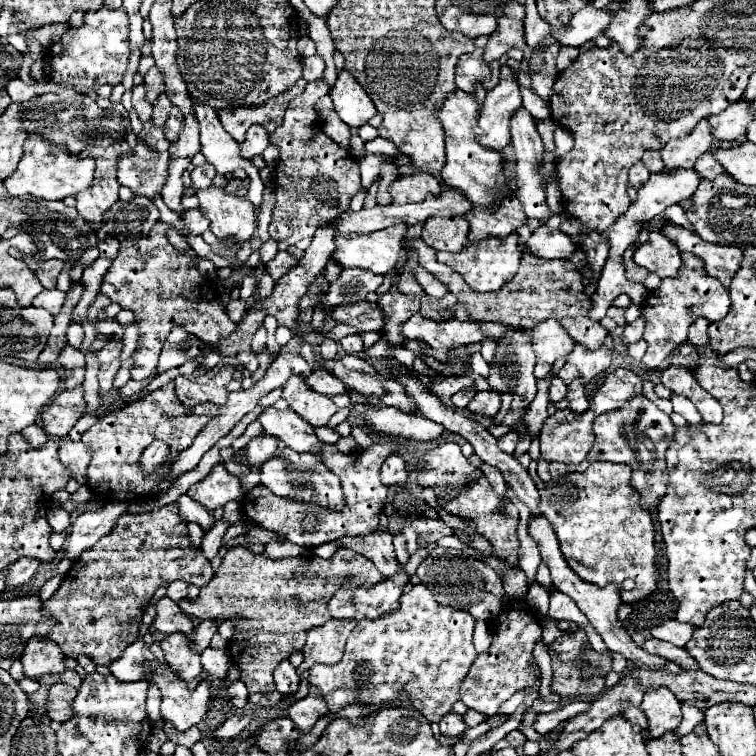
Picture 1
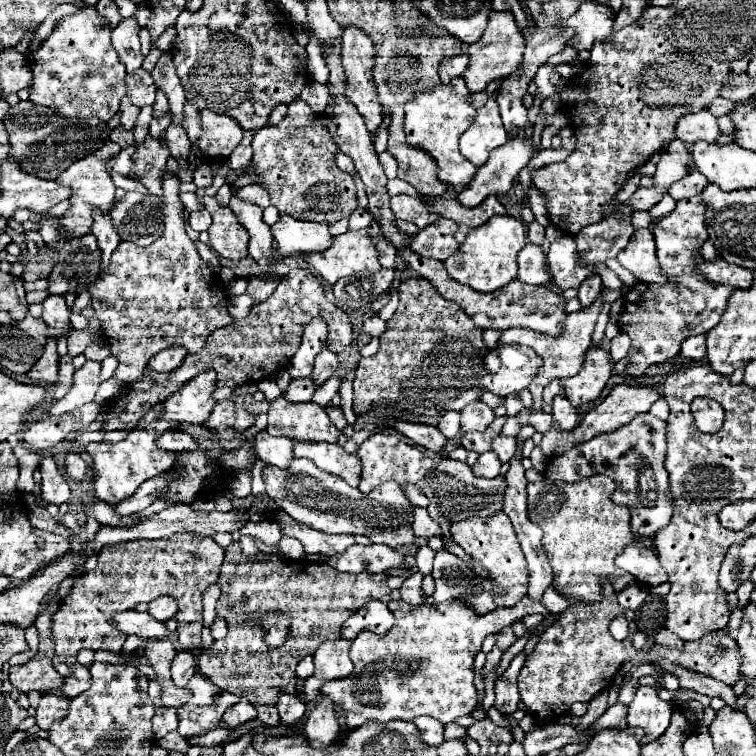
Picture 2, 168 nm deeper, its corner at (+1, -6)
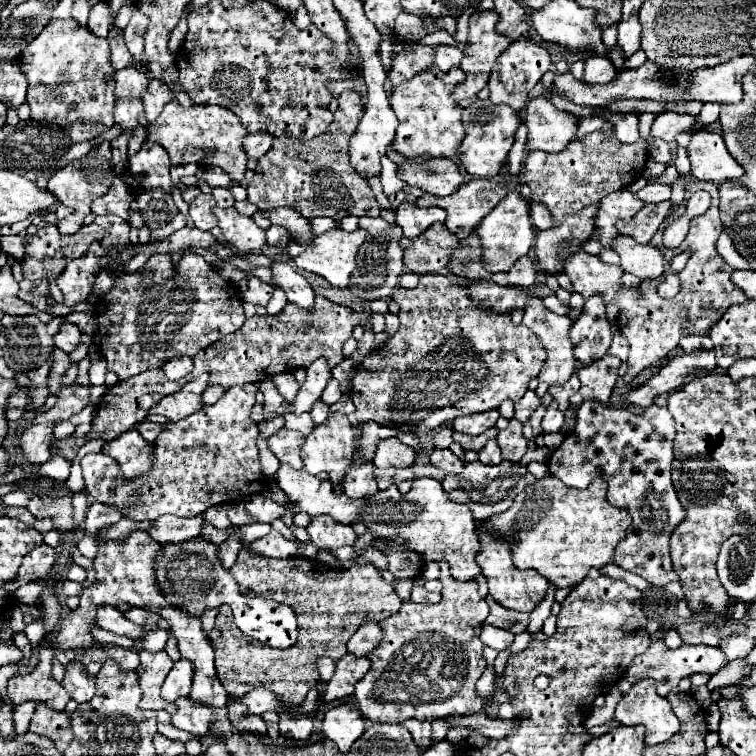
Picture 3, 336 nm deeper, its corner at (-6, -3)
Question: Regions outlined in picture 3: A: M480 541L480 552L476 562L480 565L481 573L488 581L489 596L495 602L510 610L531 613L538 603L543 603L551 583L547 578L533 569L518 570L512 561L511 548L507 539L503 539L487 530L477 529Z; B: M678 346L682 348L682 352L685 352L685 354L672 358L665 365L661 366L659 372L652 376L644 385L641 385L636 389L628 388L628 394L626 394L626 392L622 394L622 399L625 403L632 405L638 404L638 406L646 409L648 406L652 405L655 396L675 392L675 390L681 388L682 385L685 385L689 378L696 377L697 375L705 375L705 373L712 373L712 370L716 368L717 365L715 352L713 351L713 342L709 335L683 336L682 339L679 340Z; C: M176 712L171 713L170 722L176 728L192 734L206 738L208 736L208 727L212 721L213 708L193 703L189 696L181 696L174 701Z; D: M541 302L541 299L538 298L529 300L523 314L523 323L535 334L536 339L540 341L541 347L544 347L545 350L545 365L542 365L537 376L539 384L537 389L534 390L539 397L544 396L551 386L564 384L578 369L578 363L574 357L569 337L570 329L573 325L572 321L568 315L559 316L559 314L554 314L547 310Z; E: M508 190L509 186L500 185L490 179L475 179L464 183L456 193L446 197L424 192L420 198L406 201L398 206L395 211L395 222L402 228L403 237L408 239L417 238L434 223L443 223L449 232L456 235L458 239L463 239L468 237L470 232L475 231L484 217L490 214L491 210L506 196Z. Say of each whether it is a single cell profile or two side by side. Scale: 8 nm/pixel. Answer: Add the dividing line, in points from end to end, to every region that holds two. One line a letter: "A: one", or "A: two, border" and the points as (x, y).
A: one
B: two, border (712, 350), (700, 349), (685, 353)
C: one
D: one
E: two, border (414, 200), (419, 206), (439, 206), (446, 214), (444, 222)

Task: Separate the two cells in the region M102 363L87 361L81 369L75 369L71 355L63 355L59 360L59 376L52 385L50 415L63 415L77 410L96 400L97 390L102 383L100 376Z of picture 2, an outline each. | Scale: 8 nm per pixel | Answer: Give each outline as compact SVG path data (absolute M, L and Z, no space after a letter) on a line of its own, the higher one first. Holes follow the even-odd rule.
M63 355L59 360L59 376L57 378L57 383L52 385L52 389L55 389L55 391L53 391L51 399L62 399L69 393L69 390L73 387L75 371L76 369L73 366L71 355Z
M87 361L81 369L75 371L73 387L62 399L51 401L48 408L50 415L63 415L77 410L96 400L97 390L102 383L100 376L102 363Z

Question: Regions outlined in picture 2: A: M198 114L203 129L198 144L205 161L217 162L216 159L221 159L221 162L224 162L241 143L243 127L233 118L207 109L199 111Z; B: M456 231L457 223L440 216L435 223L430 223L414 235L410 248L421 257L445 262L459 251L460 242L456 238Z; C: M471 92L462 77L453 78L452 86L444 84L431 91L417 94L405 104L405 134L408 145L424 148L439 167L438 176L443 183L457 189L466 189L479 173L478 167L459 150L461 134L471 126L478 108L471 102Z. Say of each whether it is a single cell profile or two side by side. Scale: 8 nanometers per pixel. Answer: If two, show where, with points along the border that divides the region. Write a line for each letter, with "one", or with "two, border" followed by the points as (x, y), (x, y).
A: one
B: one
C: one

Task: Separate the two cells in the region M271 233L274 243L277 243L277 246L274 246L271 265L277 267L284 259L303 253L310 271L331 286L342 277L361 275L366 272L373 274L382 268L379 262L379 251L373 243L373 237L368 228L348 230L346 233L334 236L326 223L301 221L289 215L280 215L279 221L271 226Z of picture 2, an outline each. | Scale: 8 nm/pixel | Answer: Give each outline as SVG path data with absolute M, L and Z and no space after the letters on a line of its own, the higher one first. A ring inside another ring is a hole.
M280 215L279 221L271 226L271 233L274 243L277 243L277 246L274 246L274 257L271 258L271 265L274 267L281 265L284 259L298 253L313 254L316 251L323 251L331 247L334 241L334 234L326 223L301 221L289 215Z
M368 228L359 230L348 230L339 236L334 236L334 241L331 247L323 251L316 251L313 254L304 254L310 271L314 272L326 283L331 286L339 281L342 277L351 276L353 274L363 274L370 272L376 273L381 270L382 266L379 262L379 251L373 243L373 237L369 233Z

